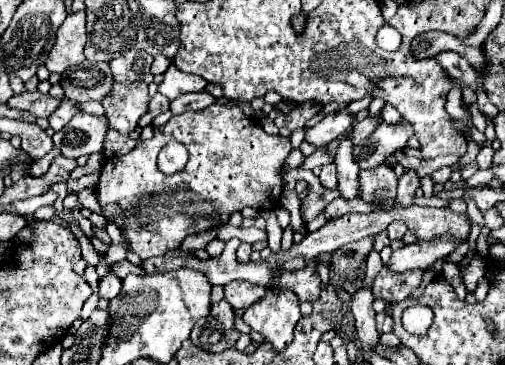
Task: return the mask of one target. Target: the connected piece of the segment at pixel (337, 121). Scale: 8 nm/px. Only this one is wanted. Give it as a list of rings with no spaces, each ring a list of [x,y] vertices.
[[[346,110],[326,114],[316,126],[306,128],[306,142],[320,148],[336,140],[340,134],[348,130],[348,126],[354,122],[354,116],[350,116]]]

